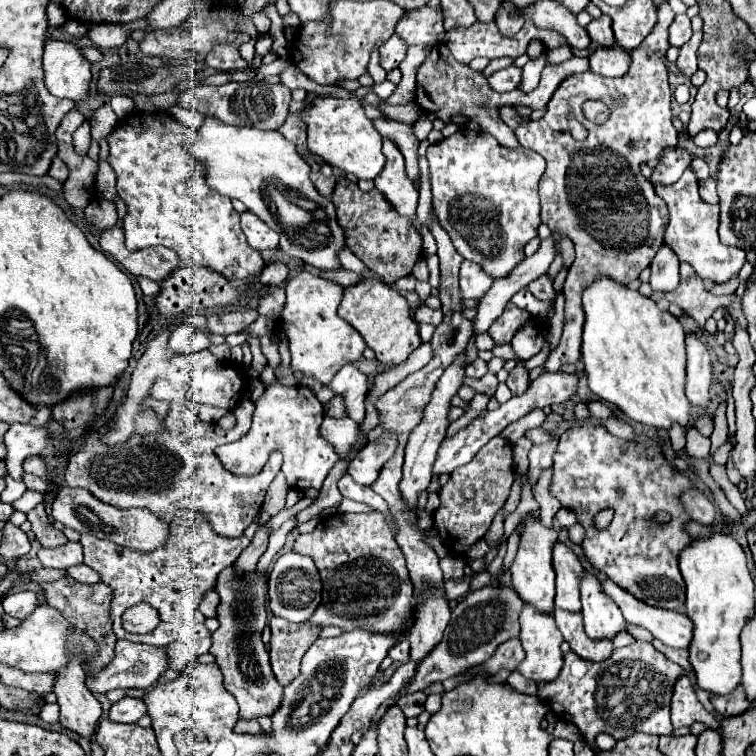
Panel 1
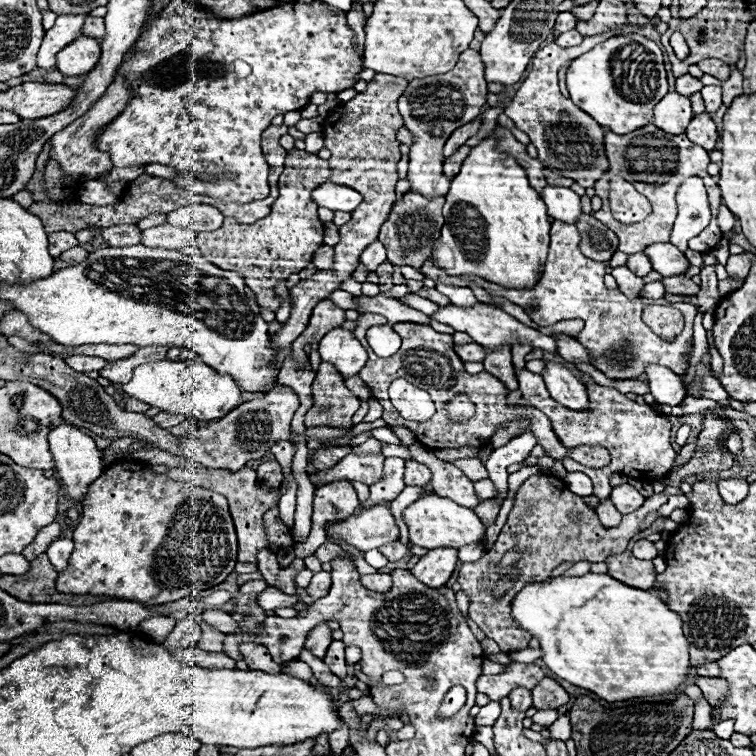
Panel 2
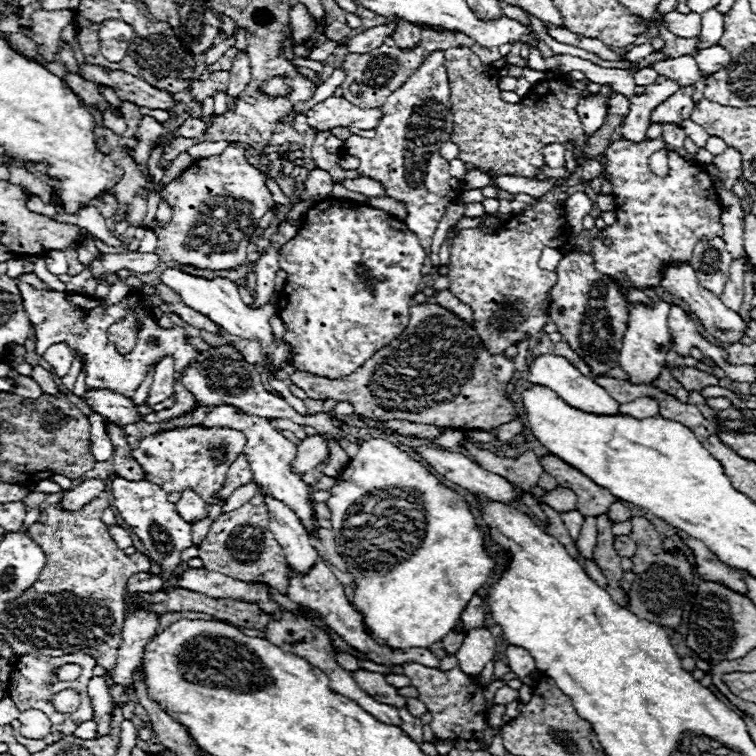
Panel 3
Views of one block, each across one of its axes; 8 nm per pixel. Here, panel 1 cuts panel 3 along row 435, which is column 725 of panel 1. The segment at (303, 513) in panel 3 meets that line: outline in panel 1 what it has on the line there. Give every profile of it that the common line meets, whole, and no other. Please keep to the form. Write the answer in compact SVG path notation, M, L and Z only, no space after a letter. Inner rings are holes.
M688 168L674 186L660 186L656 188L656 194L666 202L670 222L666 228L666 246L670 246L680 262L688 262L694 272L704 280L714 282L726 282L730 276L738 274L742 266L746 264L746 252L736 246L722 244L718 236L720 226L720 206L718 204L706 204L698 192L698 180Z

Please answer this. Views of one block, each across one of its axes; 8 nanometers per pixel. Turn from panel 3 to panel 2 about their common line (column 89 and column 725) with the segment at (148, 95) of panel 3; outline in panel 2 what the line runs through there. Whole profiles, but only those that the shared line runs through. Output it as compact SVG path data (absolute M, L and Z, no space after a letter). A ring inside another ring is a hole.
M708 58L708 60L700 60L698 62L698 68L706 74L712 74L716 76L718 80L726 80L730 76L730 66L724 64L722 60L716 60L716 58Z

